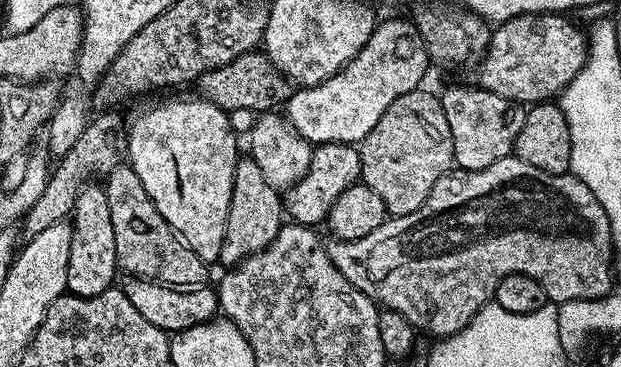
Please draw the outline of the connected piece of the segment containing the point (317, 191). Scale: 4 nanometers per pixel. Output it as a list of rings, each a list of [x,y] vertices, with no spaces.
[[[322,143],[313,150],[312,164],[294,186],[288,188],[282,207],[289,220],[315,228],[327,220],[334,201],[360,179],[360,153],[351,143]]]

